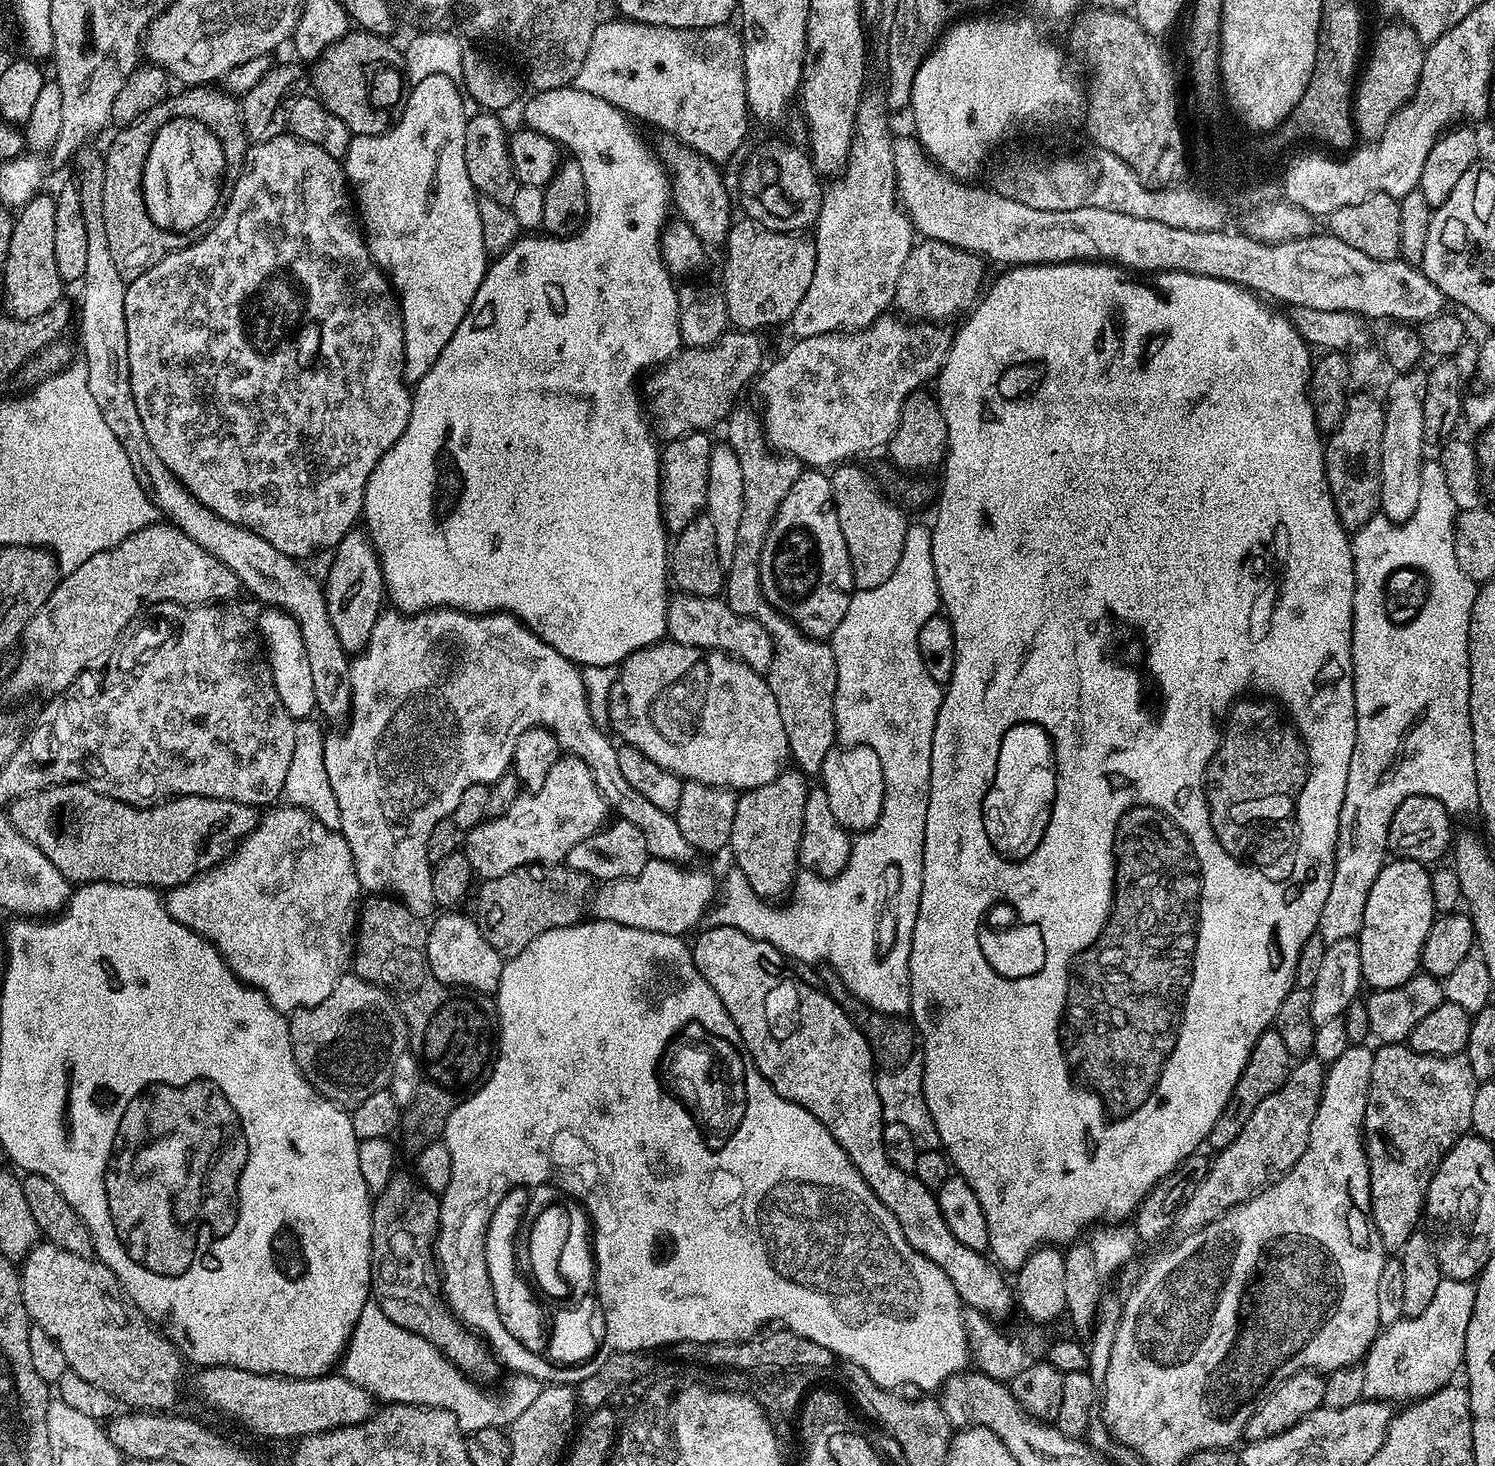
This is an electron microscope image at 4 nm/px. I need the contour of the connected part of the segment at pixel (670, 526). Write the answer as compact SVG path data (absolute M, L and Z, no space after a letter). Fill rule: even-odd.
M707 431L691 432L685 436L679 436L677 440L667 441L663 445L660 454L660 505L662 506L662 518L664 527L669 533L681 532L696 516L705 511L706 502L706 478L710 474L710 454L714 447L714 440L711 440Z

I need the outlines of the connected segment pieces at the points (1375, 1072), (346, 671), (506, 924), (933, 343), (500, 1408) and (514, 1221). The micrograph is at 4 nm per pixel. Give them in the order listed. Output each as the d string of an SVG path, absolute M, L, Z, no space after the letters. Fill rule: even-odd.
M1381 1043L1372 1053L1372 1065L1370 1066L1370 1086L1366 1098L1366 1114L1364 1115L1364 1153L1368 1159L1368 1173L1370 1174L1370 1198L1372 1199L1372 1217L1380 1231L1380 1237L1385 1249L1389 1253L1399 1253L1403 1248L1406 1238L1410 1238L1417 1231L1419 1220L1424 1216L1424 1203L1428 1197L1428 1187L1442 1162L1442 1158L1453 1146L1462 1139L1472 1127L1472 1115L1474 1114L1474 1094L1478 1087L1478 1081L1474 1070L1470 1070L1470 1062L1467 1055L1458 1056L1431 1056L1416 1052L1408 1047L1407 1043L1398 1044Z
M85 146L78 149L74 157L76 164L75 183L80 189L80 201L82 202L82 222L86 222L86 270L84 278L79 285L80 304L78 300L78 324L80 320L80 348L82 359L88 367L88 381L90 382L90 394L98 406L98 414L102 414L102 422L110 426L114 438L122 442L122 450L126 450L126 458L134 466L134 474L138 482L143 486L152 501L156 503L161 515L170 521L173 528L177 528L182 534L186 534L198 546L202 546L211 556L218 558L218 562L225 564L228 569L240 580L241 589L245 593L257 596L261 605L269 608L280 608L286 614L290 614L298 622L298 630L302 634L302 642L306 646L306 658L310 662L310 678L314 681L314 698L316 699L316 712L324 715L328 720L343 721L352 711L352 687L350 686L350 653L344 649L342 642L338 642L338 634L334 630L334 622L330 622L330 610L326 610L326 598L321 581L315 580L301 561L295 556L282 554L282 550L270 546L266 538L258 538L250 530L238 526L234 522L226 522L218 514L214 514L184 488L184 483L158 458L154 446L150 446L150 438L146 438L146 430L142 430L142 418L138 415L138 406L134 406L134 394L130 386L130 350L126 342L126 290L128 284L126 278L114 266L113 257L109 253L106 242L105 219L102 214L102 184L104 168L104 152L93 146Z
M563 863L529 864L526 868L510 870L510 874L484 880L481 885L474 892L474 919L486 942L505 958L522 954L522 950L546 930L581 923L583 916L580 915L586 912L594 892L592 877L575 872Z
M885 314L861 332L799 337L792 342L796 344L789 346L788 352L761 371L754 384L764 403L765 440L777 453L792 456L801 465L816 470L851 461L859 452L868 452L871 448L883 449L896 433L906 398L927 385L924 384L927 380L928 383L935 381L940 375L953 338L953 333L944 328L947 327L936 322L905 322L895 315Z
M369 1302L358 1322L342 1357L342 1374L350 1382L362 1386L380 1402L425 1404L431 1408L450 1410L456 1415L465 1434L486 1428L510 1426L538 1399L538 1381L526 1375L513 1375L501 1396L487 1392L487 1387L459 1372L426 1338L390 1322L375 1302Z
M524 1186L512 1188L503 1196L502 1201L498 1202L498 1206L495 1207L494 1214L491 1216L490 1225L487 1226L486 1262L491 1289L494 1290L494 1298L504 1314L504 1323L526 1348L541 1353L545 1351L548 1343L548 1316L547 1314L545 1316L539 1300L534 1296L527 1282L520 1276L516 1264L516 1236L522 1218L525 1212L527 1215L530 1208L528 1192L529 1189Z

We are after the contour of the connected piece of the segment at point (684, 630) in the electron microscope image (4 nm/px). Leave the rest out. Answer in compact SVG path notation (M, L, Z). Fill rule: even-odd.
M673 595L668 602L667 635L677 644L725 652L727 656L749 664L755 672L761 674L767 673L775 658L775 646L770 632L754 618L734 614L727 600L714 596Z

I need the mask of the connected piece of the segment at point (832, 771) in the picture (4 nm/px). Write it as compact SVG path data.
M864 745L833 748L819 770L821 787L829 799L830 810L847 831L861 833L876 825L884 801L884 771L878 754Z

